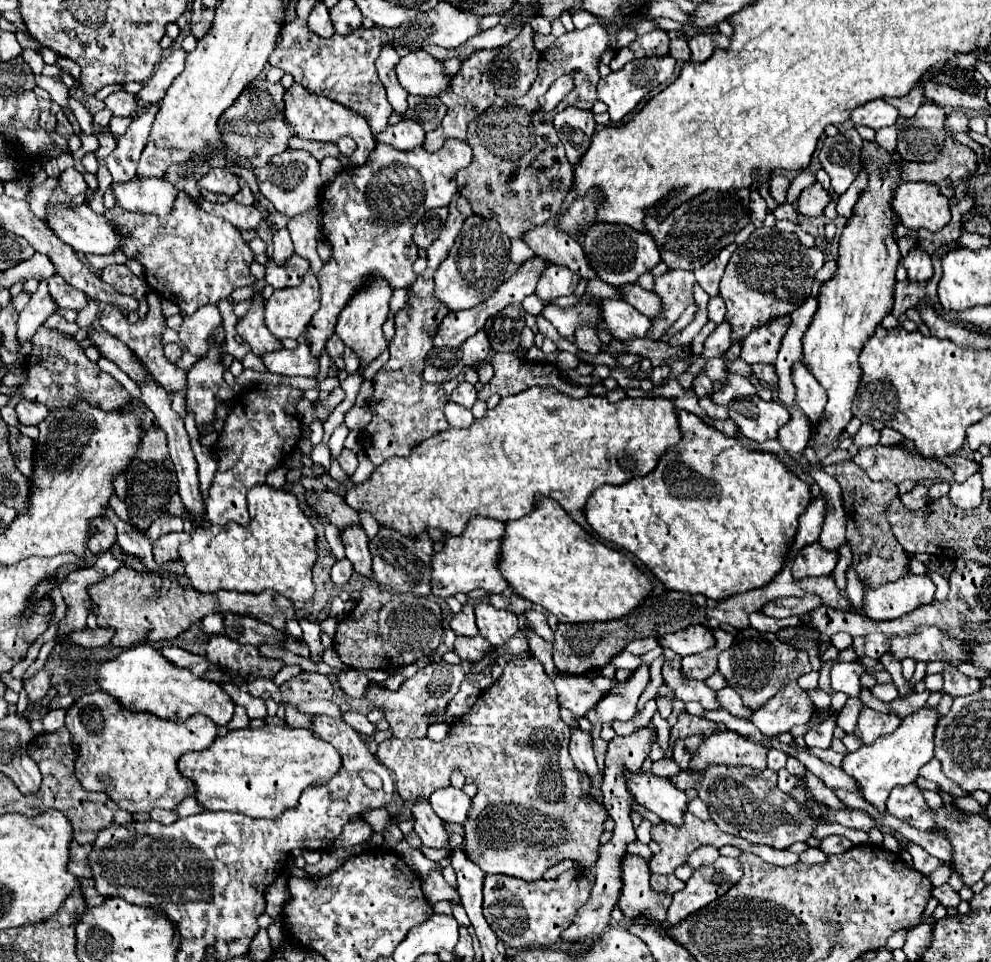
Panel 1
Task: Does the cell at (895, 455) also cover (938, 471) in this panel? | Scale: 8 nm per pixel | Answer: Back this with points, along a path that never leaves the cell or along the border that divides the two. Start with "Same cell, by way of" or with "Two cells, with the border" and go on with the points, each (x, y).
Same cell, by way of (917, 463)

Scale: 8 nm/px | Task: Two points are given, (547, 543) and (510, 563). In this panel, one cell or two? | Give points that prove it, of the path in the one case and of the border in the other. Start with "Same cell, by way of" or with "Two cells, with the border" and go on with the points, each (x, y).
Same cell, by way of (551, 546), (545, 564), (522, 569)

